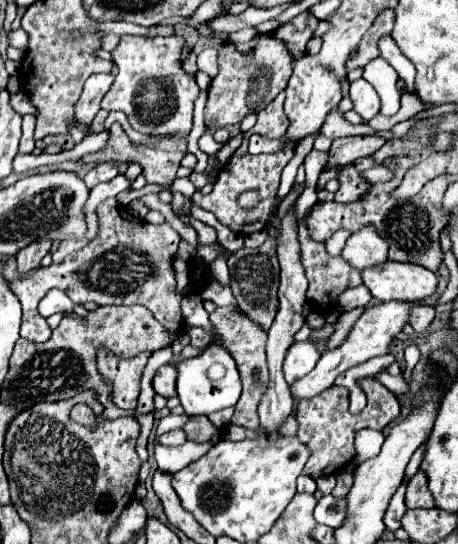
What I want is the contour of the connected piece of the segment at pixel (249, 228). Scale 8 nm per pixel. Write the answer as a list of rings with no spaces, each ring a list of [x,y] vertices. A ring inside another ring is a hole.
[[[250,132],[244,136],[240,148],[232,154],[232,158],[224,164],[224,168],[218,172],[218,178],[214,182],[214,188],[210,194],[194,194],[194,202],[204,208],[210,210],[218,222],[222,222],[224,226],[228,226],[230,230],[238,232],[238,234],[252,234],[252,232],[260,232],[260,228],[268,226],[268,216],[272,212],[272,206],[276,206],[276,190],[280,184],[280,174],[284,170],[284,166],[288,164],[288,160],[294,156],[292,150],[284,150],[280,154],[268,156],[268,154],[260,154],[260,156],[250,156],[248,152],[248,136]],[[246,190],[256,190],[260,196],[260,202],[256,208],[242,208],[238,204],[238,196]]]

